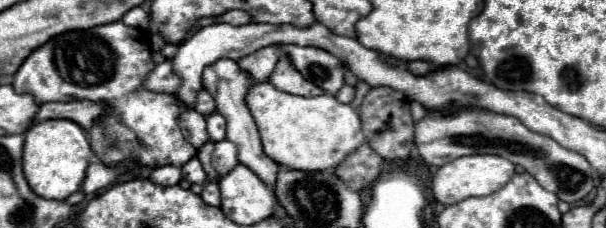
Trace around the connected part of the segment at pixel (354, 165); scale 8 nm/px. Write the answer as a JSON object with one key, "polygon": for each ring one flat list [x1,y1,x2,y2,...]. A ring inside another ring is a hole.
{"polygon":[[365,143,335,169,335,175,353,191,361,191,381,173,383,159]]}

